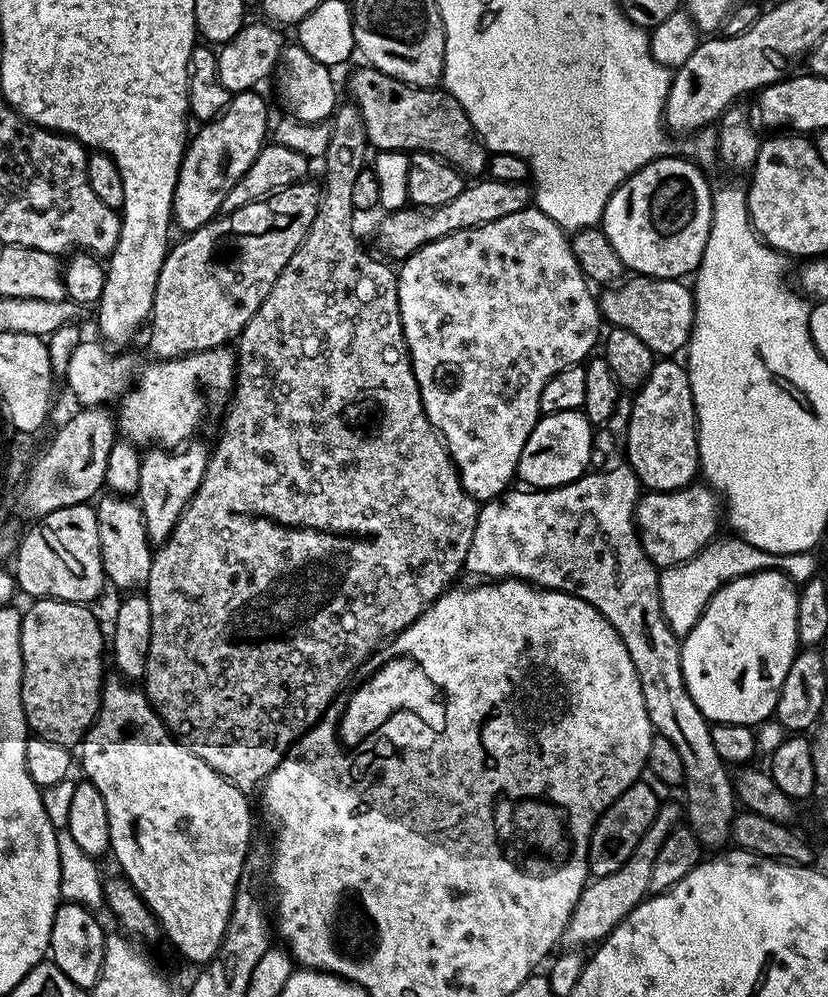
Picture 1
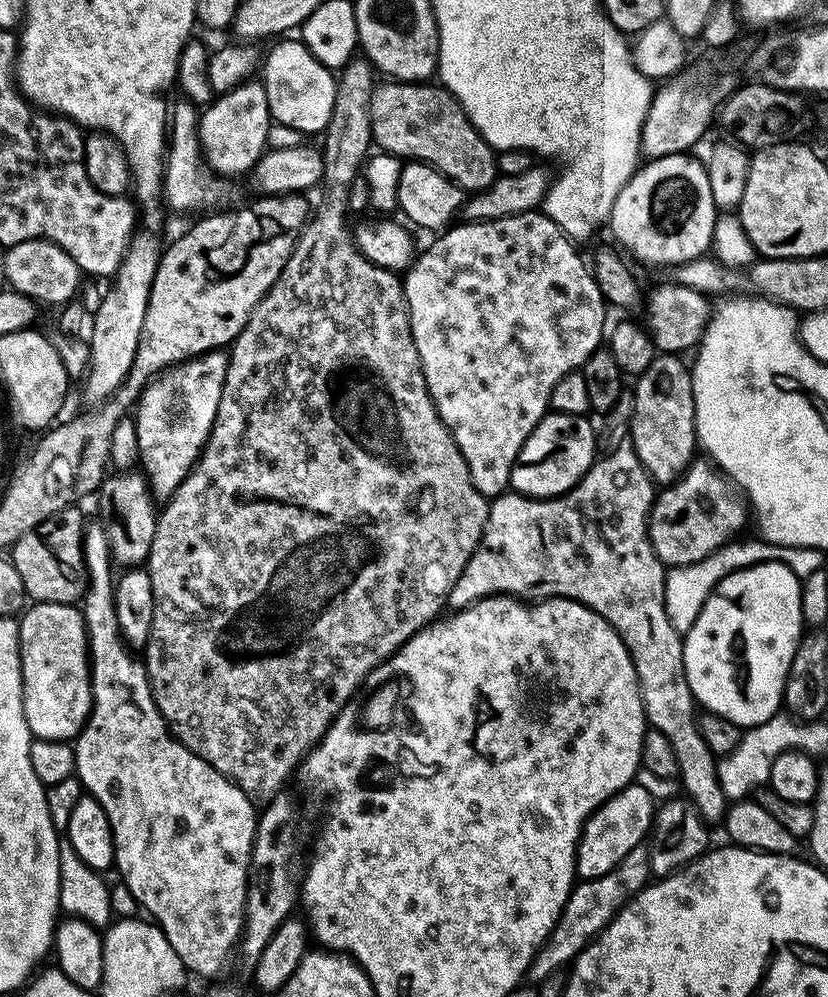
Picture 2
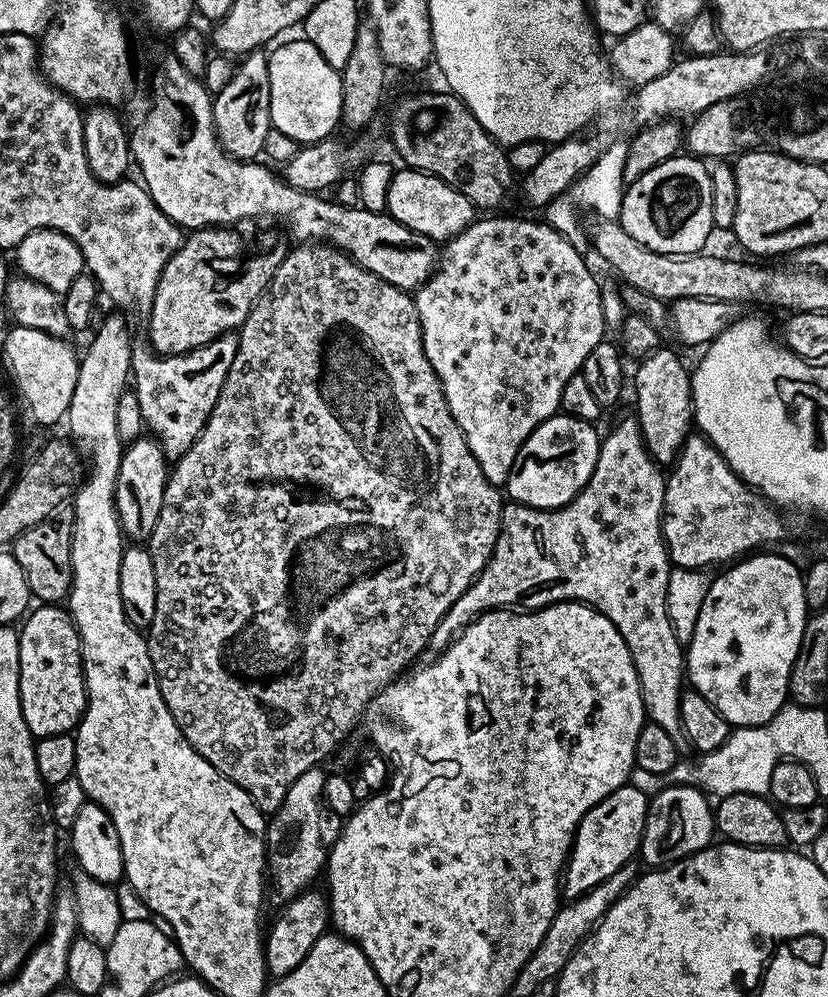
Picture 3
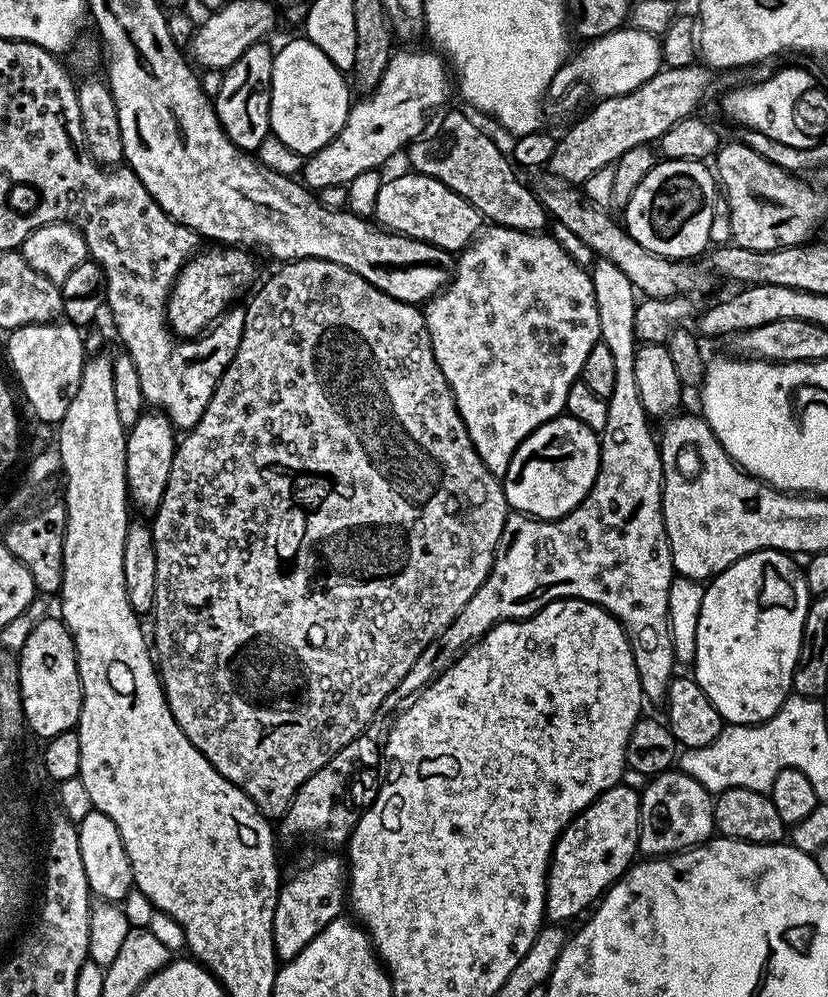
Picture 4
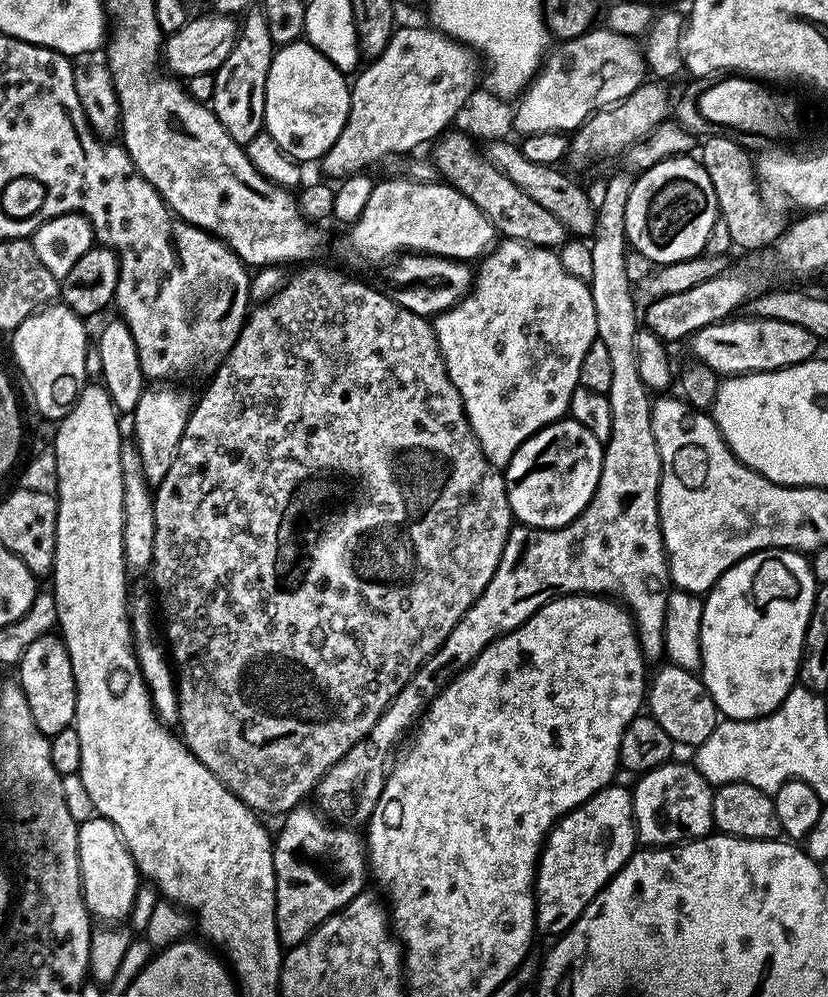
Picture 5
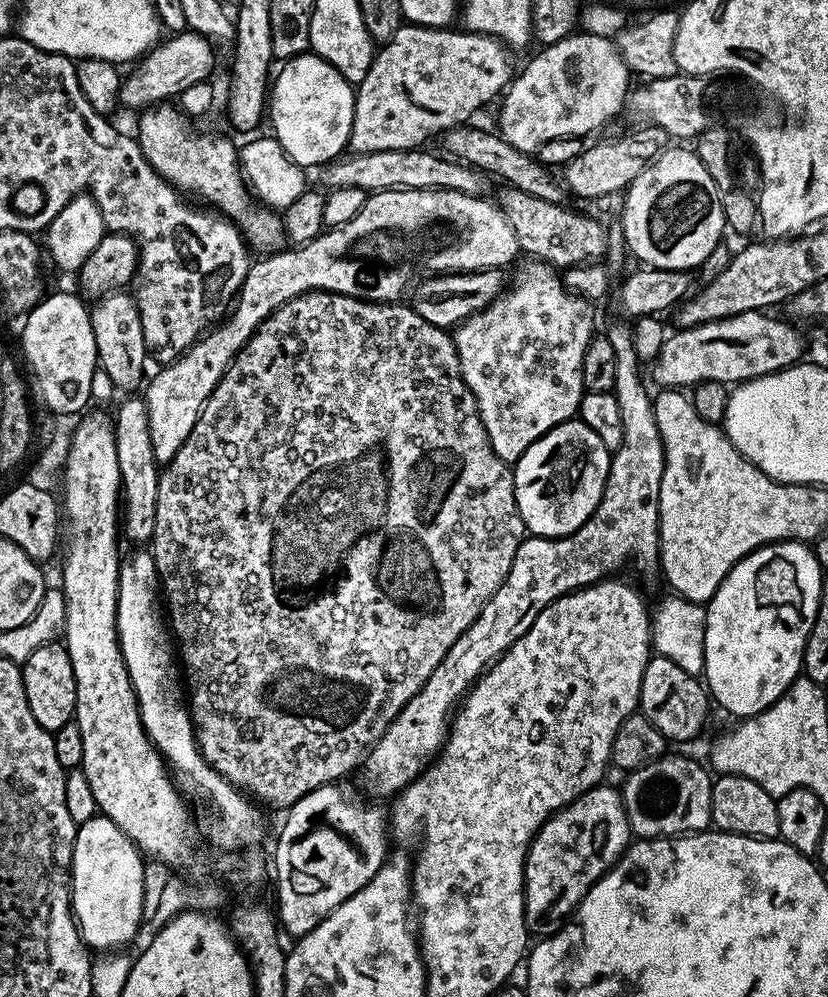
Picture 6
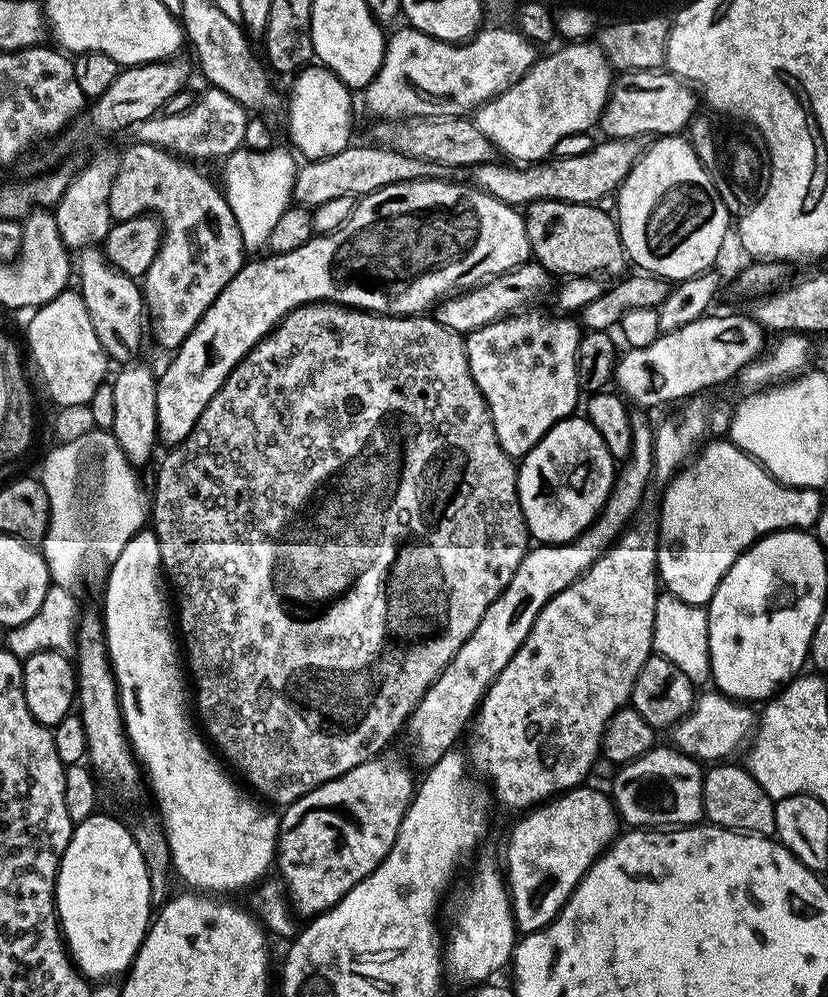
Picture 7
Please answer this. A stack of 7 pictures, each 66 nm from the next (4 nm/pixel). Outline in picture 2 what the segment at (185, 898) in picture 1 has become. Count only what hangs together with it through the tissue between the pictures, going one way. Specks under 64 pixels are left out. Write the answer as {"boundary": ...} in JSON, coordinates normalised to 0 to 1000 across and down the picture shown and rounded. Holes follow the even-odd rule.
{"boundary":[[[111,524],[101,532],[101,571],[106,573],[106,591],[101,593],[99,603],[99,613],[101,616],[101,627],[106,633],[106,657],[109,659],[109,669],[111,672],[111,714],[106,718],[106,723],[101,725],[101,730],[89,743],[92,751],[92,773],[100,793],[114,799],[128,812],[128,820],[135,829],[135,840],[138,841],[138,853],[140,861],[138,864],[139,874],[145,874],[144,882],[162,897],[165,908],[180,915],[182,922],[192,928],[205,948],[210,951],[215,961],[220,963],[228,976],[238,975],[242,979],[261,979],[271,971],[271,966],[275,963],[275,958],[281,958],[286,950],[290,936],[295,933],[295,910],[297,909],[297,897],[300,896],[300,870],[304,864],[304,850],[307,849],[307,837],[309,836],[309,823],[312,814],[306,803],[301,802],[300,797],[287,789],[286,786],[278,785],[269,776],[258,772],[244,760],[239,760],[225,749],[219,746],[211,738],[203,732],[203,726],[196,720],[191,708],[184,699],[184,689],[179,683],[179,671],[174,668],[174,663],[161,651],[151,646],[143,632],[143,620],[138,612],[138,563],[133,556],[133,548],[128,544],[126,530],[120,524]]]}

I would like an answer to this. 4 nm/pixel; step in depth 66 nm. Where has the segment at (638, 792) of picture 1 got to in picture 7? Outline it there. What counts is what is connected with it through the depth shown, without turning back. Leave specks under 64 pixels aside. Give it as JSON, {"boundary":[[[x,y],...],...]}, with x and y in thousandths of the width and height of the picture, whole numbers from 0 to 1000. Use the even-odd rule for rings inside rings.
{"boundary":[[[710,789],[687,790],[685,794],[634,813],[629,817],[633,819],[620,828],[614,839],[614,852],[609,855],[606,867],[611,872],[611,886],[618,901],[618,920],[629,936],[655,933],[675,917],[688,897],[693,897],[698,885],[703,885],[716,865],[729,857],[746,838],[746,815],[738,797],[733,793],[723,794],[720,790]]]}

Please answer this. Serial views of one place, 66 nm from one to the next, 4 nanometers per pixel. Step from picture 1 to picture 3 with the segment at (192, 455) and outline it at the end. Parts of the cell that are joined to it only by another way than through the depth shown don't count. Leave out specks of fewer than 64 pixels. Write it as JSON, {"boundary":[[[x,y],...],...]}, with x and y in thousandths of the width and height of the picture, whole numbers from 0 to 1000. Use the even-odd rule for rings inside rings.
{"boundary":[[[274,335],[262,338],[242,349],[232,350],[213,357],[197,357],[184,351],[178,344],[161,344],[159,373],[162,374],[162,392],[167,399],[167,407],[171,407],[171,419],[178,432],[193,442],[193,450],[204,462],[211,463],[229,451],[229,447],[244,435],[254,415],[258,411],[258,403],[263,403],[263,395],[273,383],[273,375],[283,364],[283,355],[287,355],[289,336]]]}

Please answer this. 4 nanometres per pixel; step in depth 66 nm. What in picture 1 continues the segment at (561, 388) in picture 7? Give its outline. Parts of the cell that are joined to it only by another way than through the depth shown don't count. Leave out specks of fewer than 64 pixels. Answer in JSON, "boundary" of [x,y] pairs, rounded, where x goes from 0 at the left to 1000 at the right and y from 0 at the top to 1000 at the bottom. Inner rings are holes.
{"boundary":[[[639,207],[626,211],[624,214],[601,219],[600,222],[553,231],[548,235],[539,235],[524,243],[512,245],[504,253],[488,258],[481,269],[478,290],[488,342],[498,360],[500,379],[510,395],[510,407],[514,411],[514,419],[519,419],[519,423],[527,428],[533,441],[541,449],[541,454],[546,456],[551,474],[556,476],[556,482],[562,491],[577,504],[605,497],[606,494],[615,492],[620,484],[617,481],[621,481],[623,477],[630,447],[635,447],[635,439],[640,439],[647,422],[655,416],[652,412],[655,387],[659,387],[659,383],[664,383],[664,379],[669,379],[669,375],[674,375],[679,370],[686,369],[690,365],[709,362],[716,356],[715,348],[719,345],[721,348],[727,337],[727,329],[725,333],[727,318],[721,294],[719,292],[715,294],[716,286],[699,269],[682,230],[673,227],[659,215],[655,215],[651,209]]]}

